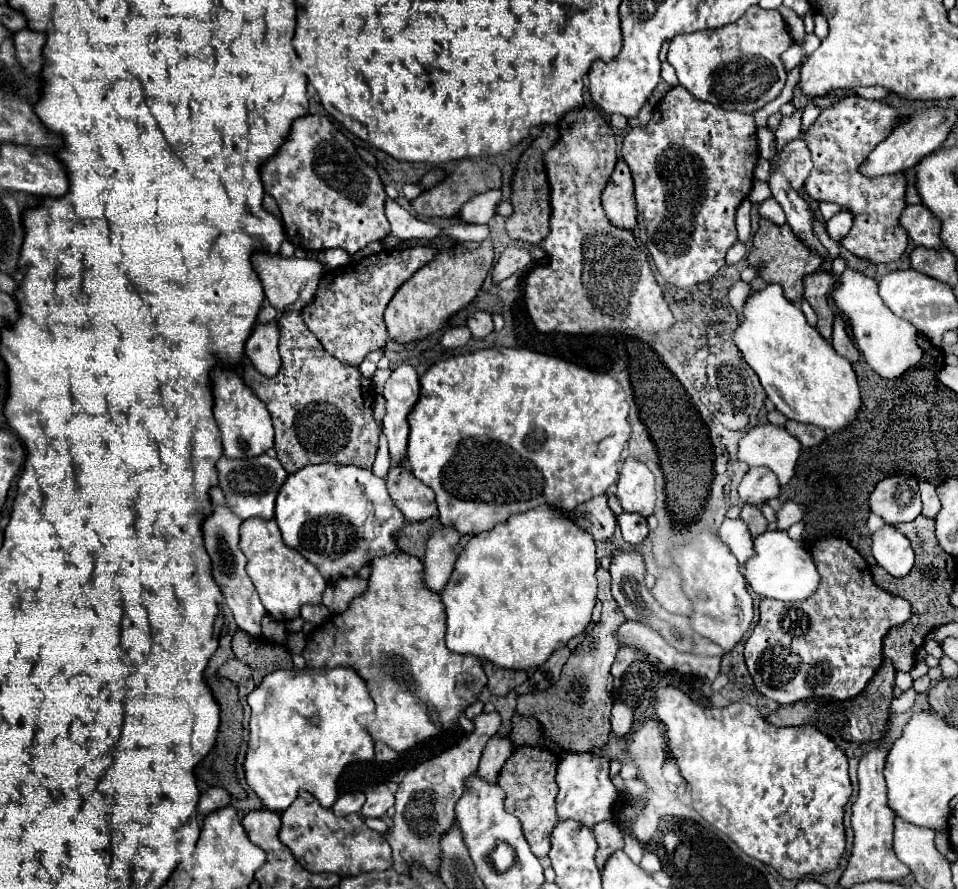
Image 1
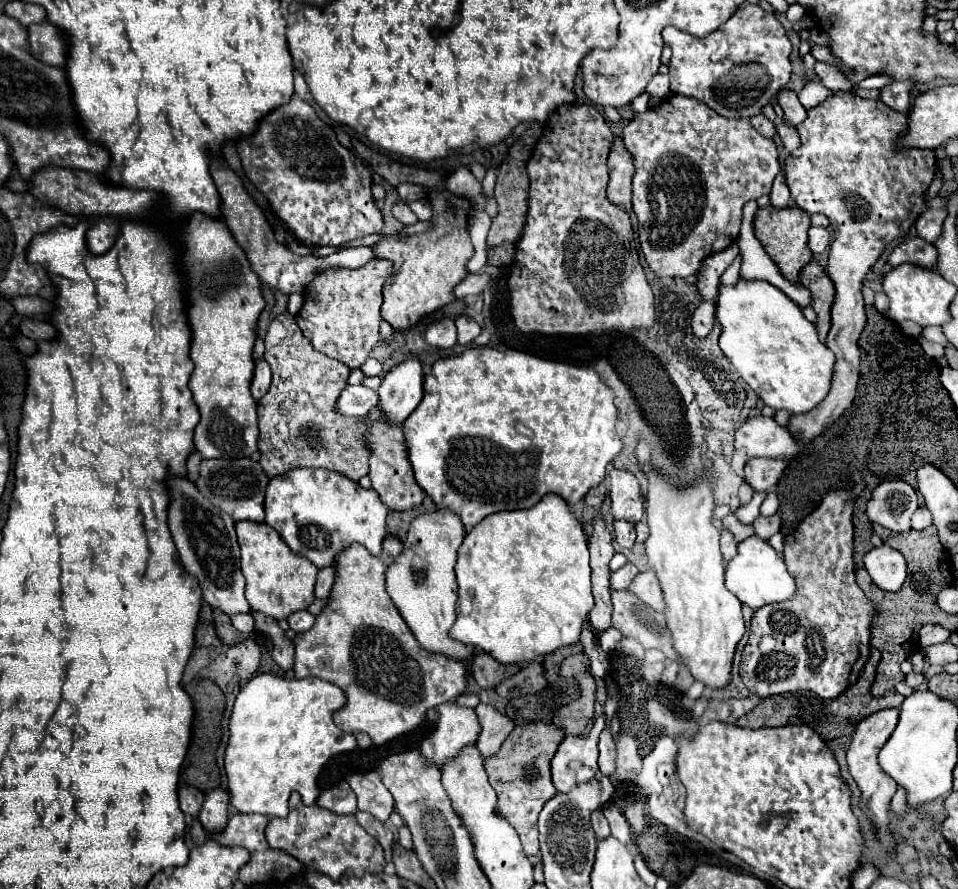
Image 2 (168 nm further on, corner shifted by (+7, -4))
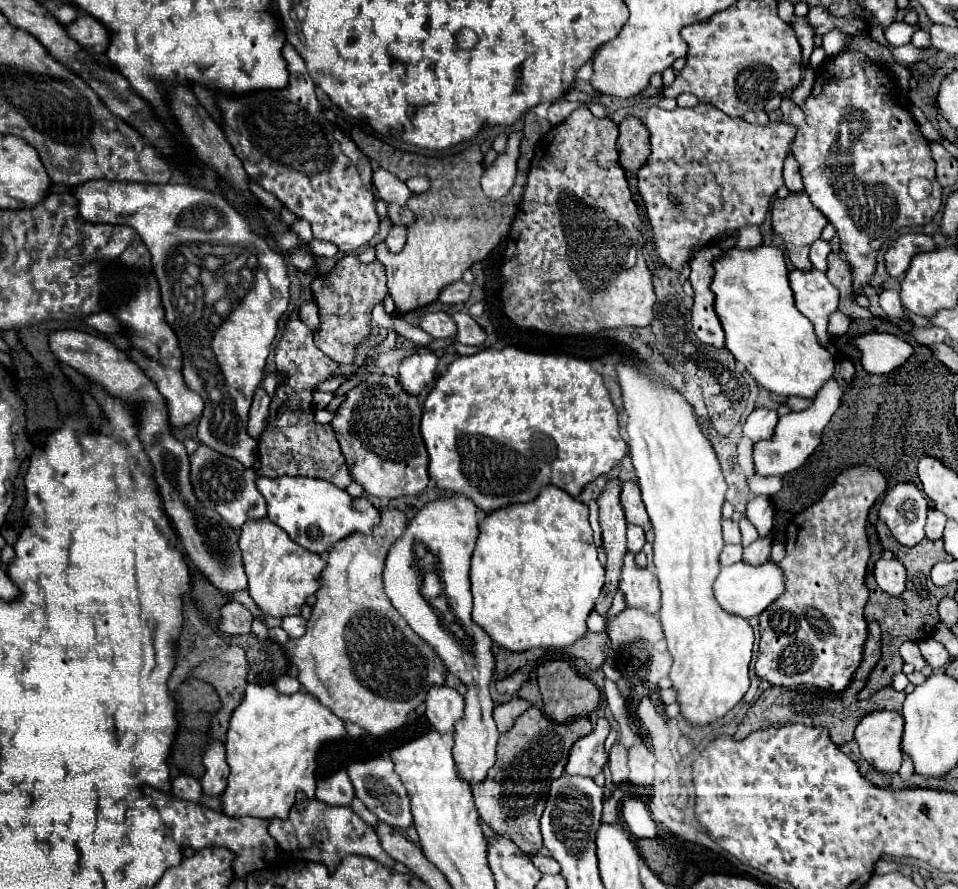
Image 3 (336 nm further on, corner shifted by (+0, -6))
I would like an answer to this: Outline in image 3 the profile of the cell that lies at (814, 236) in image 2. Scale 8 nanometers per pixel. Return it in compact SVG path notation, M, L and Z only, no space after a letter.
M818 238L818 240L810 246L810 262L812 262L812 266L814 266L816 270L822 270L822 272L824 272L824 270L826 270L826 258L828 258L830 252L832 252L830 242Z

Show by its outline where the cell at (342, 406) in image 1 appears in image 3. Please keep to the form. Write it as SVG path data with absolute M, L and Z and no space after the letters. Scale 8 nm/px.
M298 318L286 324L282 340L278 342L274 352L276 352L274 354L276 372L282 376L282 382L272 396L272 406L270 406L272 412L268 418L268 426L258 440L258 452L262 462L260 476L266 478L280 478L284 474L318 476L336 486L348 488L352 476L346 458L340 450L334 428L330 424L318 424L314 420L314 404L312 404L314 388L320 382L336 376L340 366L316 348L312 340L312 330L306 328L306 324L302 324Z

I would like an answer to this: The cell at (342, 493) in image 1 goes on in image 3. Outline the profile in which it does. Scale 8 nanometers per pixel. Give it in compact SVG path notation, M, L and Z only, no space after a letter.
M282 476L282 478L264 478L256 480L260 494L268 506L268 518L280 526L296 544L302 548L324 554L336 542L360 532L372 534L380 524L380 510L368 498L354 498L346 490L334 486L322 478L308 476Z

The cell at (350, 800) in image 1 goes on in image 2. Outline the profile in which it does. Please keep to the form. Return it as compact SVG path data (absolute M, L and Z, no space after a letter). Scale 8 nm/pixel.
M341 780L339 784L327 788L319 794L317 806L327 808L335 814L355 814L357 812L355 792L349 788L349 784L345 780Z

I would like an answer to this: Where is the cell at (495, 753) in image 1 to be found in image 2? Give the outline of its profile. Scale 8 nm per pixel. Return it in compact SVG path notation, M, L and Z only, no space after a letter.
M479 704L475 708L475 712L477 712L479 724L481 724L477 748L487 758L487 756L493 756L497 752L497 748L503 744L503 740L513 730L515 722L509 716L501 714L499 710L495 710L493 706L487 706L487 704Z

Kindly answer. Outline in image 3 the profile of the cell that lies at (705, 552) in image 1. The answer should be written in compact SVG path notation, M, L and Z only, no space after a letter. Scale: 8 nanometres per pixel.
M620 364L618 366L618 374L620 374L620 382L622 382L622 400L624 400L624 410L628 414L628 444L630 444L630 454L632 454L632 462L634 462L634 468L636 468L636 474L638 474L638 484L642 488L642 500L646 504L646 510L648 510L648 516L650 516L650 522L652 522L652 528L654 528L654 566L656 566L656 574L658 574L658 580L660 580L660 592L662 592L662 608L660 608L660 622L662 622L662 628L664 628L664 634L666 634L666 642L668 642L668 650L674 658L674 664L672 664L672 670L670 670L670 680L672 680L672 686L678 690L678 702L680 702L680 710L682 714L696 726L700 724L708 724L708 722L714 722L718 718L722 718L734 704L738 704L742 700L742 696L748 692L748 686L750 686L750 680L748 680L748 664L750 664L750 658L752 658L752 646L754 646L754 630L750 626L748 620L736 616L736 614L730 614L726 612L714 598L714 590L712 590L712 584L714 580L718 578L720 574L720 554L722 554L722 548L724 548L724 542L722 542L722 506L724 506L724 496L726 496L726 480L722 476L722 470L720 470L720 464L718 464L718 458L716 458L716 452L710 444L710 440L700 432L700 426L696 422L696 416L694 416L694 410L692 406L688 406L684 402L684 398L680 398L680 394L676 394L674 390L670 390L668 386L664 384L654 384L652 378L644 376L640 372L640 378L634 378L634 370L632 366L628 364Z

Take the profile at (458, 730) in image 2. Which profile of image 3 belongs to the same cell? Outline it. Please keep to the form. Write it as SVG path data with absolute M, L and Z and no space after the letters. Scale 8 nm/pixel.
M434 686L426 698L426 718L440 734L452 734L454 724L464 716L464 696L450 686Z

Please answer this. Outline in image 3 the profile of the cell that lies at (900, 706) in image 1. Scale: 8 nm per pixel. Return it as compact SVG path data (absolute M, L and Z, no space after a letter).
M878 710L870 712L856 726L856 742L862 758L878 772L896 774L902 764L902 728L904 718L900 712Z

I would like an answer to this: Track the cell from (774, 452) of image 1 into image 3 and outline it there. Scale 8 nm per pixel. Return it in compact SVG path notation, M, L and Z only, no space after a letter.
M756 408L746 424L744 424L744 434L754 442L762 442L762 440L770 440L774 436L774 428L778 424L778 414L776 410L768 410L768 408Z

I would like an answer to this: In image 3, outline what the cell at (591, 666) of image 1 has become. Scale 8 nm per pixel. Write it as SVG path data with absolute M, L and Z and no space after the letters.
M610 480L606 484L604 492L598 498L598 506L600 506L600 526L602 526L602 548L608 556L608 562L606 562L606 584L604 584L600 598L596 600L594 610L600 616L606 616L612 606L612 598L616 594L618 582L620 582L620 570L622 570L624 556L628 552L626 518L624 518L624 510L620 504L618 480Z

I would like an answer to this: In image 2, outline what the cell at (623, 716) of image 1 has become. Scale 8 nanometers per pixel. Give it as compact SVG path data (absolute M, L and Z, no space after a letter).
M605 728L601 732L598 742L598 765L603 776L611 776L615 772L616 744L611 728Z

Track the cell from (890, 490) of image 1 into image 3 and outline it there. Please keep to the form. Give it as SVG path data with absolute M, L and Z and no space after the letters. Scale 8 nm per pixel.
M896 484L886 492L878 510L880 520L904 546L914 546L924 538L928 500L914 484Z

